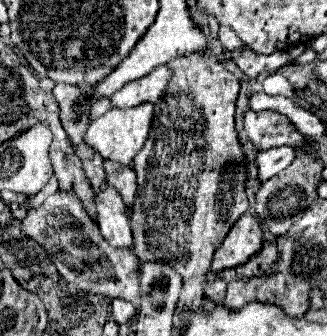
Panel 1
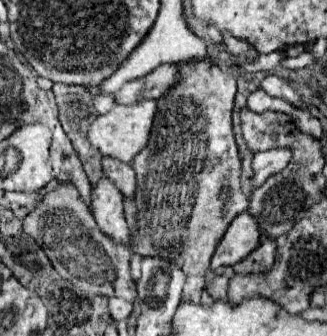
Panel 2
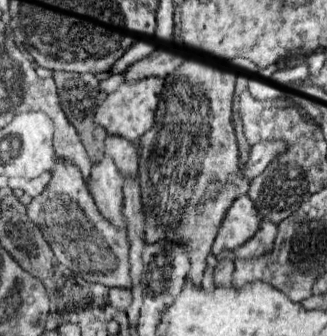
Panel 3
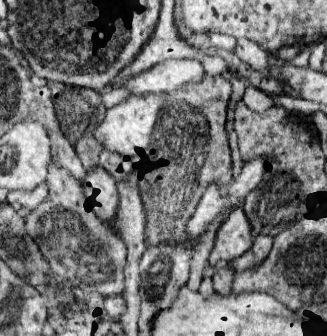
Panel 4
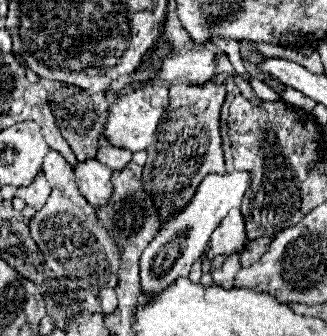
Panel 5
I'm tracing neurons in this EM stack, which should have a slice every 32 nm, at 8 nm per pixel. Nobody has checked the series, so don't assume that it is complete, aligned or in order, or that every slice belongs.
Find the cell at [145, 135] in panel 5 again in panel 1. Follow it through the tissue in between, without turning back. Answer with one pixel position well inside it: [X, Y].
[118, 137]

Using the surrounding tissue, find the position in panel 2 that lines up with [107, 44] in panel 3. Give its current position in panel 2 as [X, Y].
[104, 56]

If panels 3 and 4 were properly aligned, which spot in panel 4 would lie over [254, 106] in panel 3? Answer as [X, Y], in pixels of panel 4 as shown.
[252, 118]

